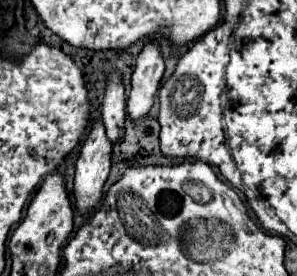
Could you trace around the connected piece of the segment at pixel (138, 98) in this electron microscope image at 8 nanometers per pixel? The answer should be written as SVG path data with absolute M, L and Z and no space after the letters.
M146 42L136 58L132 74L132 90L128 98L128 112L132 120L146 116L154 104L160 78L164 74L164 60L158 42Z

